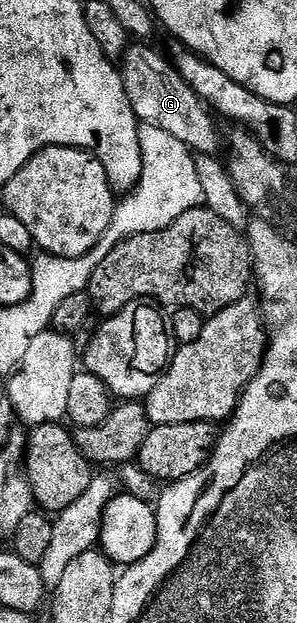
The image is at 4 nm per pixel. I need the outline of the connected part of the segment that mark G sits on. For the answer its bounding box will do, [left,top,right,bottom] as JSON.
[121,45,219,155]

